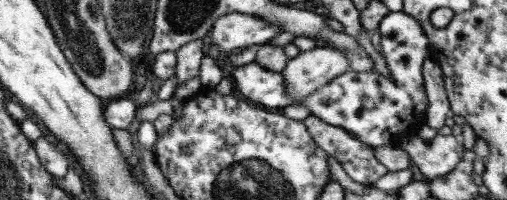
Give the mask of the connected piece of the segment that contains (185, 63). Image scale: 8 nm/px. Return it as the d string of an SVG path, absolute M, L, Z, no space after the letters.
M205 39L191 40L189 43L183 45L176 52L178 55L178 65L176 67L176 81L175 90L179 90L179 86L193 78L198 76L201 71L201 59L205 57L205 50L207 49L209 42Z

